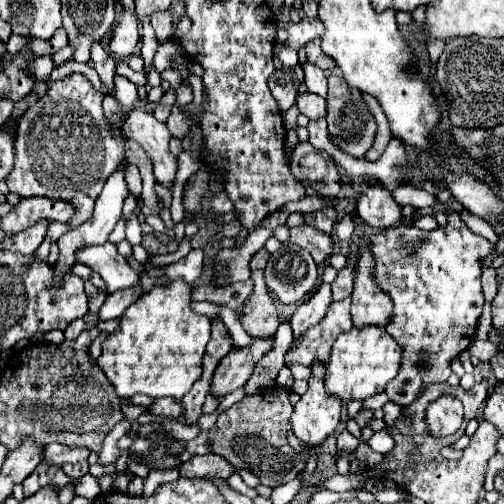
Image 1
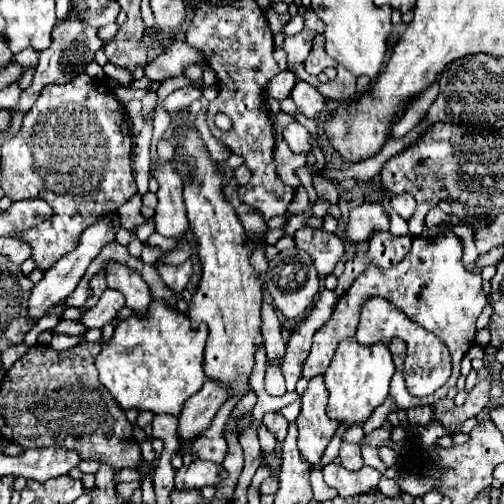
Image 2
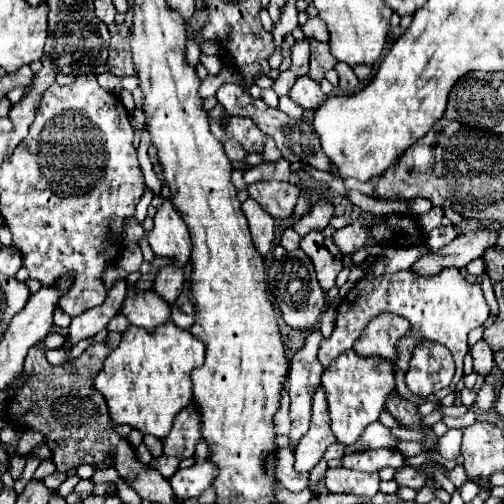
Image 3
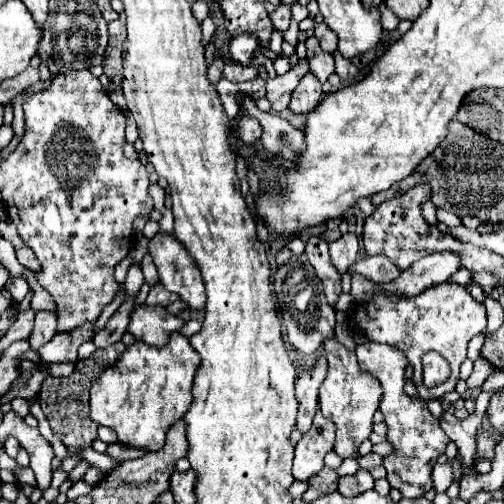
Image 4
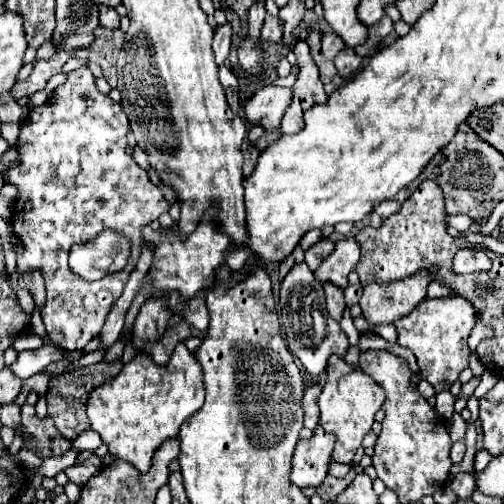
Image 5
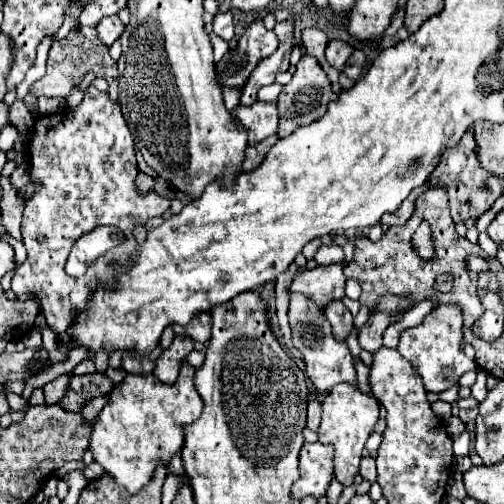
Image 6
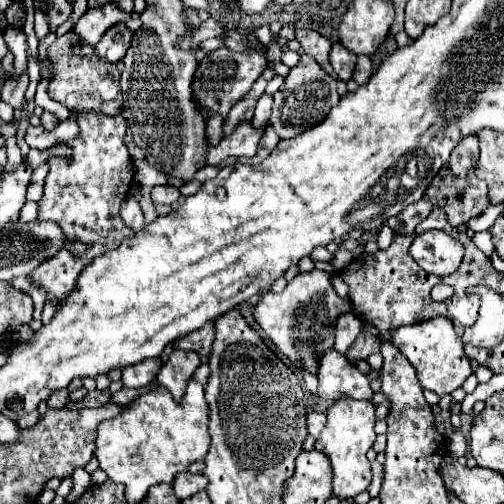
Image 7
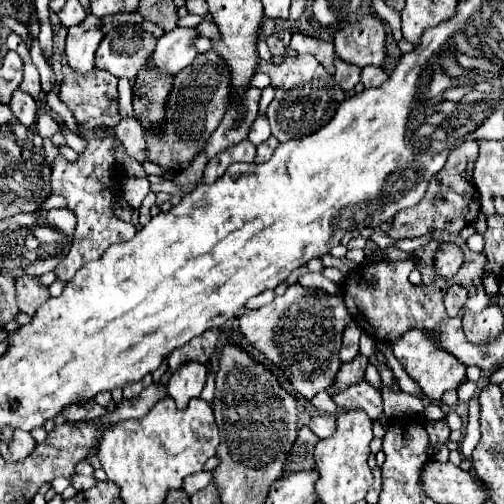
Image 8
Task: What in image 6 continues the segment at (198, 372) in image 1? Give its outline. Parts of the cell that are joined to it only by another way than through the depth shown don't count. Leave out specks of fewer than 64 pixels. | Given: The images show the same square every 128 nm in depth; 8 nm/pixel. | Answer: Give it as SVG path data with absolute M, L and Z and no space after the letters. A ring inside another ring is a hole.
M186 362L182 366L182 374L178 376L178 380L172 386L156 380L154 374L148 374L148 376L128 374L120 386L114 386L114 390L108 394L108 398L110 398L110 402L102 408L98 420L92 428L90 452L92 452L94 462L98 462L114 478L116 484L124 486L128 490L128 494L136 494L140 488L144 488L148 484L148 480L152 478L158 464L168 466L172 456L176 456L182 450L184 426L192 424L194 420L200 418L202 400L194 388L192 368Z

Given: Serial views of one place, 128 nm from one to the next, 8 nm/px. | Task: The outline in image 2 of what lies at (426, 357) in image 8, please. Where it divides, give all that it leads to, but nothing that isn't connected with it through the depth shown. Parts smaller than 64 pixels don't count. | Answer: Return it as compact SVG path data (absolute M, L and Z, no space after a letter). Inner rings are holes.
M446 232L444 236L436 236L436 240L432 240L432 242L426 238L414 238L412 250L406 254L406 258L402 262L398 262L396 266L392 266L388 270L378 268L378 266L370 266L364 274L360 274L354 280L354 284L350 286L350 290L340 298L340 316L338 316L338 304L336 304L332 318L314 336L310 356L302 368L304 378L310 380L310 378L324 374L328 370L328 364L330 364L339 342L346 338L354 338L364 302L374 296L380 296L380 298L390 300L410 320L418 322L426 330L434 332L448 346L452 358L454 358L454 374L448 380L448 384L442 390L434 392L432 396L416 398L406 390L406 384L402 380L402 362L406 356L406 344L402 340L394 338L388 345L390 352L392 352L392 358L394 358L394 364L396 364L396 374L394 374L392 386L390 386L390 398L394 398L398 402L398 408L402 408L402 410L432 404L434 400L444 398L460 376L460 362L462 362L464 354L470 350L470 346L474 344L476 320L486 306L486 294L482 290L482 280L478 274L472 274L464 268L462 248L464 246L454 232Z

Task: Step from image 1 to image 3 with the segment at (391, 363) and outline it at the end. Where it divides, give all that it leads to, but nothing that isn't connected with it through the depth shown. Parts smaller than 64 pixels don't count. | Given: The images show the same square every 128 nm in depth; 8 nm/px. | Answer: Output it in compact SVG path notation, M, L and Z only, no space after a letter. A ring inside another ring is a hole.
M354 350L342 352L334 366L324 368L322 374L322 388L328 400L328 410L332 418L332 432L336 434L336 440L342 446L354 446L358 438L362 436L364 428L378 420L378 414L384 410L386 396L394 388L394 372L392 366L386 368L374 368L378 362L384 362L380 358L362 358Z

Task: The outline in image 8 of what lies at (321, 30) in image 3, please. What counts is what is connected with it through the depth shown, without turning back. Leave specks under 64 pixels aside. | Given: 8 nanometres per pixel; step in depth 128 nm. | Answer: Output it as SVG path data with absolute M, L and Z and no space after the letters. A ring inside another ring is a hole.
M340 58L334 60L334 66L336 66L334 78L336 78L336 82L340 84L340 88L342 88L344 92L354 90L354 86L360 82L360 68L358 68L358 66L352 66L352 64L348 64L348 62L342 62Z

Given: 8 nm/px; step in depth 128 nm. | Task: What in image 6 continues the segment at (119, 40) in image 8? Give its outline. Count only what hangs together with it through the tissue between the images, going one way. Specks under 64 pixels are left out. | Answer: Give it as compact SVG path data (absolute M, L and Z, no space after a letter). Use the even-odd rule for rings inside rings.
M108 16L104 18L100 24L98 24L98 38L102 40L102 44L106 46L112 46L124 32L124 24L120 22L118 16Z

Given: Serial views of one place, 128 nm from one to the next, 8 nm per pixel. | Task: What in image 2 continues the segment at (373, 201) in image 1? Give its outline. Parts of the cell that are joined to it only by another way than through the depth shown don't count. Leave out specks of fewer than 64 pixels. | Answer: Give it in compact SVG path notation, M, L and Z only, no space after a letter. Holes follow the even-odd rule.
M360 204L350 210L350 218L344 230L344 236L350 244L368 242L374 232L388 230L388 216L384 214L382 204Z

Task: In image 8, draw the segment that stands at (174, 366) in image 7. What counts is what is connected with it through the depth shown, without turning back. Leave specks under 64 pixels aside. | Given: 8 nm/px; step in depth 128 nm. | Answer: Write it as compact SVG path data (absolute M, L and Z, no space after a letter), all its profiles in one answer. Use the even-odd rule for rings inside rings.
M186 362L178 372L174 372L166 384L168 394L174 398L176 406L184 410L192 398L200 398L206 380L206 366L198 362Z

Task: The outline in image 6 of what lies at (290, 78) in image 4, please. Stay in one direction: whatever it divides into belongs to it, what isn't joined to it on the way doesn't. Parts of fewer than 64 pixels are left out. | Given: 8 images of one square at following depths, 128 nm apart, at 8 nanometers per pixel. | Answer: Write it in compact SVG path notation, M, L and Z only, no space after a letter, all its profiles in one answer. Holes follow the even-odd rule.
M254 102L252 106L242 106L232 112L232 118L246 128L248 146L256 146L268 136L276 134L278 112L276 102Z

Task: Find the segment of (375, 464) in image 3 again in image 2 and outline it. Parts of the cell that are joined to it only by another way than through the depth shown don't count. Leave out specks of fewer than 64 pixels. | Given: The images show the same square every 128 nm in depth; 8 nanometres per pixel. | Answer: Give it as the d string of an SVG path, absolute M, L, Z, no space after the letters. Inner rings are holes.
M342 444L342 448L340 448L340 464L350 472L358 472L364 466L360 446L358 444Z

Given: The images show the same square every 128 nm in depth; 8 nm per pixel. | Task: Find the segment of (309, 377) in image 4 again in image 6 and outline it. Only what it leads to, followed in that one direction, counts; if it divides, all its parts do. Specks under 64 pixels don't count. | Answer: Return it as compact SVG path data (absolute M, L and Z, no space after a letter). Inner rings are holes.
M310 402L308 404L308 428L310 430L318 430L318 426L320 426L320 414L322 414L322 408L320 408L320 402Z

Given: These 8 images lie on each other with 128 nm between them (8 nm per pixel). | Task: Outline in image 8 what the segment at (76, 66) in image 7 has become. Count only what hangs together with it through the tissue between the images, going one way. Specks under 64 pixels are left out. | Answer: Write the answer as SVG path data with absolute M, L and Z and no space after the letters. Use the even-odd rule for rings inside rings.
M62 58L64 68L64 82L60 84L60 100L72 110L74 118L78 120L78 126L82 130L94 130L94 128L114 128L120 122L118 116L118 80L110 72L102 72L94 68L88 74L74 72L66 58Z

